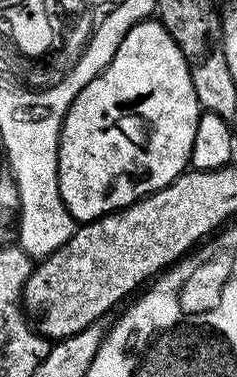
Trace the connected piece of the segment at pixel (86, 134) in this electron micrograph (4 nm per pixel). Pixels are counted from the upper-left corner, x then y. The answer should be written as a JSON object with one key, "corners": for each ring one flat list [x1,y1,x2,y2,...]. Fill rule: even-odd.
{"corners":[[157,20,137,22,124,36,124,40,120,40,120,48,116,48,110,63,72,100,62,121,62,131,58,137,59,194,68,212,74,217,75,223,95,222,105,214,112,214,115,210,122,210,125,206,130,206,133,202,146,198,152,192,172,184,172,180,180,177,190,166,192,140,196,140,196,124,199,113,196,88,192,88,192,76,188,76,188,64,180,52,180,48,176,48,176,40,172,40,172,36,168,36,166,29]]}

